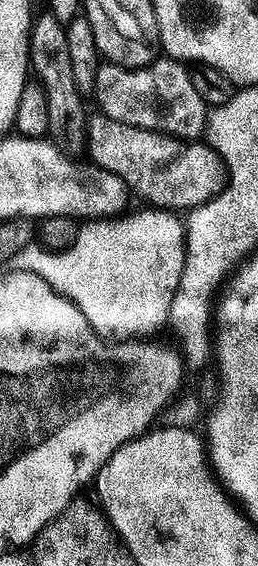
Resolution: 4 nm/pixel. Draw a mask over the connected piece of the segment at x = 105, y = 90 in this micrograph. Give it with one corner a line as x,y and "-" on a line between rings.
166,56
132,70
104,61
97,72
93,101
99,105
96,107
101,113
113,120
121,120
121,124
176,140
202,139
207,128
209,107
205,100
201,100
197,88
193,88
191,70
184,63

